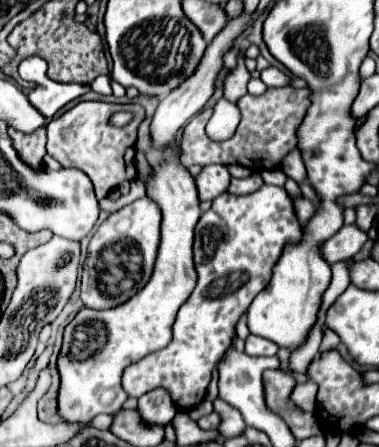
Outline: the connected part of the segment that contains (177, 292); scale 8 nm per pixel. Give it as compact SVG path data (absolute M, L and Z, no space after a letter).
M167 157L161 169L153 169L153 177L145 183L145 187L147 187L147 195L161 207L161 213L163 213L161 245L159 245L159 255L155 261L155 271L149 283L135 297L131 297L131 301L115 309L107 309L107 311L95 311L95 309L83 307L77 313L77 317L71 321L71 325L65 327L65 339L63 339L63 347L59 353L59 375L61 375L59 413L65 419L79 419L87 423L99 413L113 415L123 407L123 403L129 397L121 387L123 369L147 357L149 353L163 349L171 341L171 325L175 321L175 315L179 307L183 305L183 301L191 295L197 283L197 271L193 265L193 229L199 221L201 211L199 211L195 179L173 157Z

